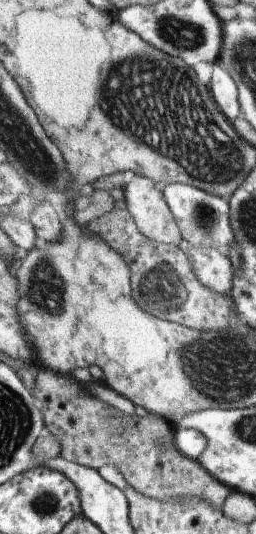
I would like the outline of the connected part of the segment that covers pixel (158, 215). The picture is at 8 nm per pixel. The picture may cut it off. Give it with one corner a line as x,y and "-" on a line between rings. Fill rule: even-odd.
135,174
123,189
127,211
137,229
156,242
177,247
182,237
165,203
161,186
148,177

